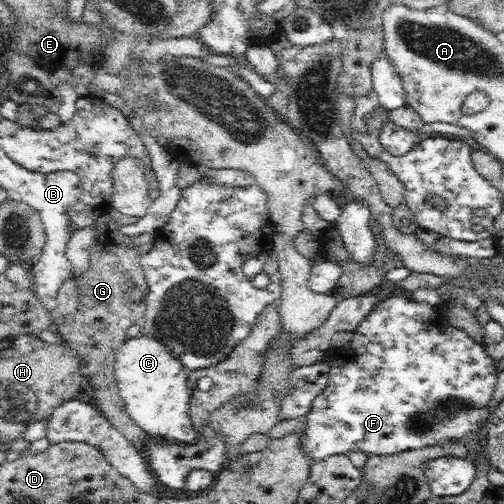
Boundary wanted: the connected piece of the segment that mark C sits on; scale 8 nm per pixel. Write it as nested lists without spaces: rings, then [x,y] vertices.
[[[140,334],[118,347],[114,359],[117,389],[132,421],[150,437],[180,444],[196,442],[196,429],[189,416],[192,391],[187,380],[190,370],[172,355],[168,346]]]

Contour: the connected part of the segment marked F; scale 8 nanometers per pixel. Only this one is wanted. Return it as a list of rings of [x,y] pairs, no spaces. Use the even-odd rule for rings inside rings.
[[[409,294],[392,295],[384,298],[367,318],[364,318],[362,322],[353,331],[353,340],[349,344],[349,351],[354,354],[349,354],[348,360],[358,366],[332,366],[330,364],[329,379],[325,389],[313,400],[311,410],[308,412],[304,422],[306,424],[304,430],[304,438],[300,438],[300,447],[304,449],[306,457],[310,457],[313,461],[324,460],[332,454],[344,454],[348,452],[354,452],[354,450],[361,450],[368,454],[398,454],[404,451],[418,450],[424,448],[424,446],[444,446],[444,444],[450,443],[452,440],[463,440],[465,446],[469,450],[469,458],[476,454],[476,448],[480,444],[480,426],[486,423],[493,414],[490,411],[490,400],[492,400],[492,392],[494,392],[494,386],[496,386],[496,380],[498,378],[498,368],[496,367],[496,361],[488,356],[485,348],[478,342],[475,342],[464,330],[459,330],[458,327],[450,325],[450,322],[446,322],[446,318],[435,309],[424,302],[416,302]]]

